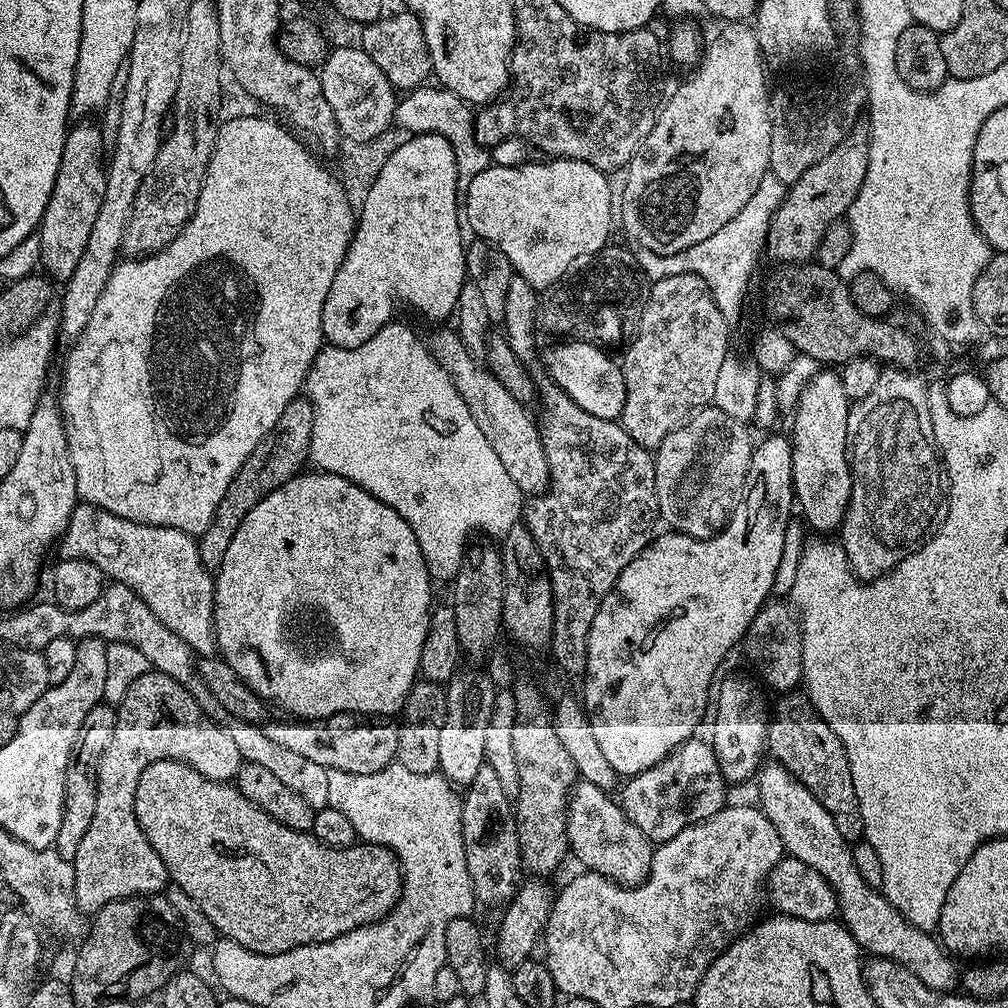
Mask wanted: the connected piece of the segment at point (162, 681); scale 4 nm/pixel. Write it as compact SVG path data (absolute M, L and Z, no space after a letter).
M149 670L130 685L124 694L124 700L116 708L114 738L110 738L108 749L96 769L98 806L94 806L94 822L90 822L90 830L86 830L78 846L78 854L71 861L76 904L85 914L95 914L102 906L122 898L155 896L163 893L170 884L162 858L158 858L154 846L150 846L146 834L142 834L138 818L134 814L134 794L138 778L142 778L142 770L146 770L150 762L159 760L180 760L206 778L225 782L235 777L242 763L238 746L234 746L234 738L230 738L230 734L222 730L222 726L202 714L202 706L198 706L196 699L174 678Z

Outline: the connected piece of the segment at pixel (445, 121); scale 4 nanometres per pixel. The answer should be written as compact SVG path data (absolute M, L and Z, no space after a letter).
M421 86L413 88L407 93L408 96L399 101L396 105L394 117L397 125L405 128L405 133L438 134L450 142L454 150L454 158L458 166L458 186L456 187L457 197L463 198L468 195L470 182L482 174L482 170L490 167L489 149L483 148L476 140L476 126L474 123L474 112L462 98L458 98L450 90L439 86Z

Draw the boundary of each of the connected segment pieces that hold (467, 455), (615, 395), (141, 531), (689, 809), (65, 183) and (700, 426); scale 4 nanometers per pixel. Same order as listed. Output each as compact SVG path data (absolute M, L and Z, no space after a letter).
M396 323L384 324L382 330L378 330L357 348L321 347L320 353L314 358L306 381L306 399L312 403L314 410L308 460L313 469L346 478L350 482L362 486L362 490L366 490L374 498L378 498L378 502L386 502L386 506L390 506L390 510L397 512L406 522L406 526L410 526L410 530L414 530L414 538L422 550L422 558L428 563L429 576L437 581L448 582L458 574L458 570L462 566L464 553L470 544L468 535L475 528L480 528L484 524L485 530L490 535L502 538L515 524L521 523L526 500L520 488L514 486L514 478L510 478L510 474L506 474L506 466L502 466L498 454L494 454L494 450L490 450L490 442L486 442L486 434L482 434L482 430L478 430L478 422L474 422L474 414L470 414L466 402L462 402L462 394L458 394L452 376L446 374L446 370L442 370L442 366L432 357L431 351L425 345L423 348L416 341L416 336L410 329Z
M569 339L560 342L556 349L548 356L547 375L561 388L568 397L582 410L594 414L594 418L619 421L624 403L626 402L626 382L624 370L607 356L603 347L587 344L585 340Z
M77 503L70 514L70 520L64 535L58 541L60 560L89 560L102 570L109 581L130 586L150 606L150 610L178 638L191 646L197 657L216 656L216 623L214 622L214 602L216 601L216 585L214 576L204 567L200 557L199 543L182 530L174 530L166 526L154 526L142 522L130 522L126 518L118 518L118 514L110 514L93 504Z
M693 738L678 745L662 762L642 770L637 776L627 777L624 789L619 789L620 809L642 830L650 842L674 838L679 831L692 824L708 820L726 807L728 796L722 770L719 769L715 750L707 739Z
M84 118L76 122L80 124L73 123L64 137L62 162L38 229L40 264L56 282L67 282L74 274L74 266L78 266L78 258L82 258L86 242L90 242L90 230L94 230L94 218L98 218L98 210L102 210L102 198L106 194L106 137L101 132L101 125L90 121Z
M715 406L693 412L684 423L679 424L655 449L656 497L660 507L658 516L668 523L667 527L683 536L693 536L695 540L711 540L722 532L738 503L738 497L745 491L748 483L748 467L752 461L754 440L748 437L743 423Z

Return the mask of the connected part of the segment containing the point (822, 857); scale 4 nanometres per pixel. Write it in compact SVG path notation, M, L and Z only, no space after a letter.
M775 762L767 764L754 776L754 783L760 791L760 811L774 826L784 844L785 853L806 862L806 866L818 870L818 874L830 882L836 895L839 919L860 943L861 949L865 953L872 952L868 954L873 957L909 968L921 982L936 992L951 993L955 989L952 987L958 984L957 961L932 932L915 928L898 909L892 907L883 891L876 889L875 892L864 881L851 850L844 845L846 836L841 825L826 811L822 802L818 802L818 798L814 798L814 794L810 794L810 790L806 790L806 786L796 781L783 766Z

